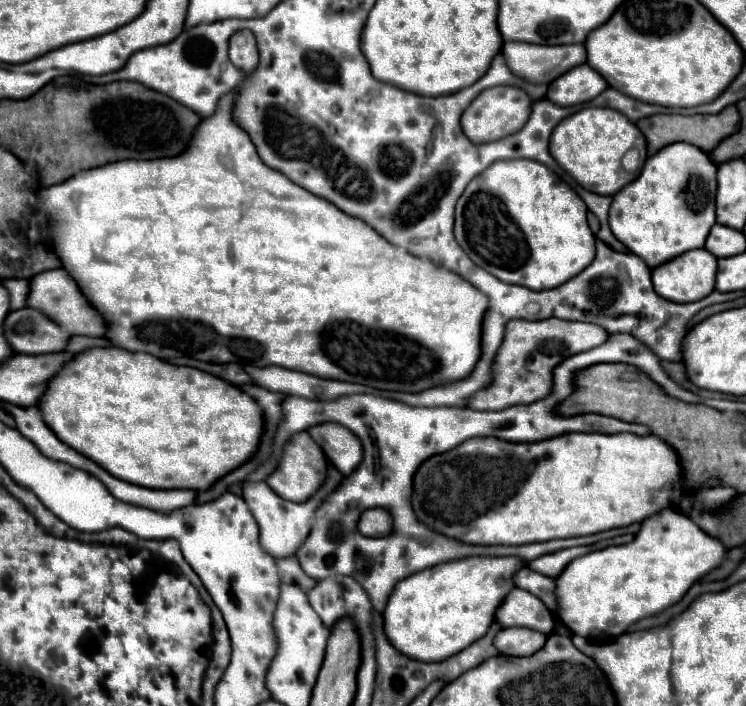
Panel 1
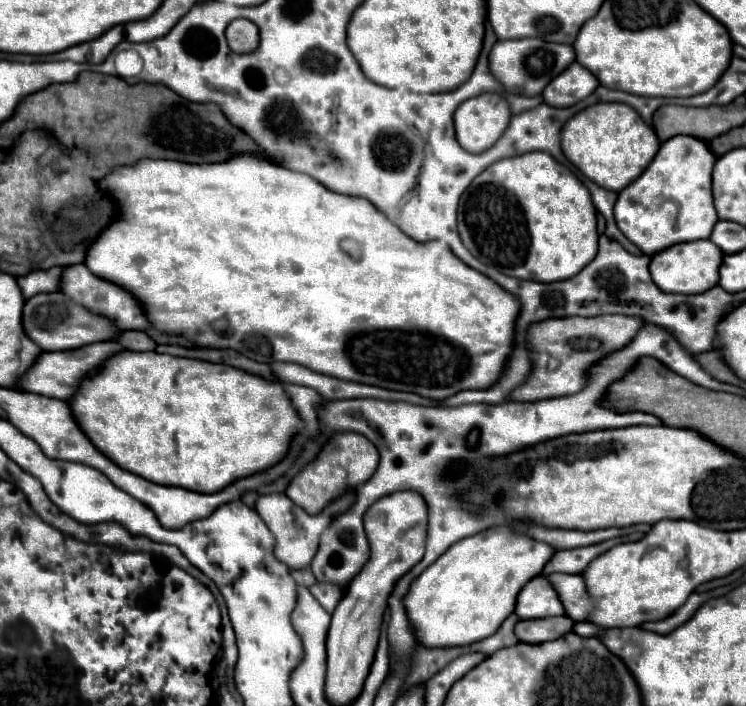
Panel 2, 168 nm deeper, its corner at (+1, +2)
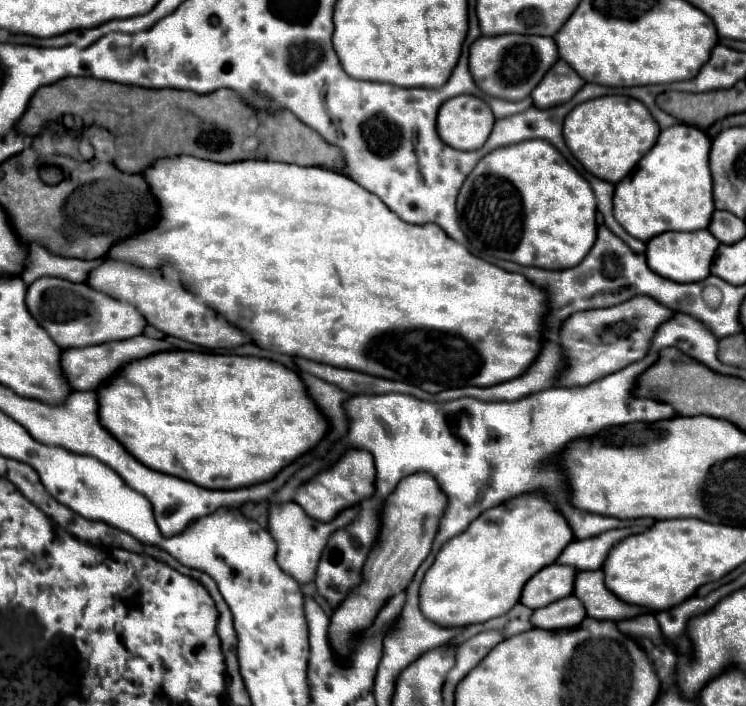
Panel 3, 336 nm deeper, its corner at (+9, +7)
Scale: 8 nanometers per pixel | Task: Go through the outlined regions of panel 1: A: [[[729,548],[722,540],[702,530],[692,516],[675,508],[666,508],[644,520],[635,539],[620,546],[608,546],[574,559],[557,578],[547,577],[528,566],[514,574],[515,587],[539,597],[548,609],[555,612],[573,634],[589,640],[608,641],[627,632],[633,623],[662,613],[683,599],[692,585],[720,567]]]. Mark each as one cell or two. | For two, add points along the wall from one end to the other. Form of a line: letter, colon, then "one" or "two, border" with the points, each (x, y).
A: two, border (556, 578), (555, 595), (555, 611)

